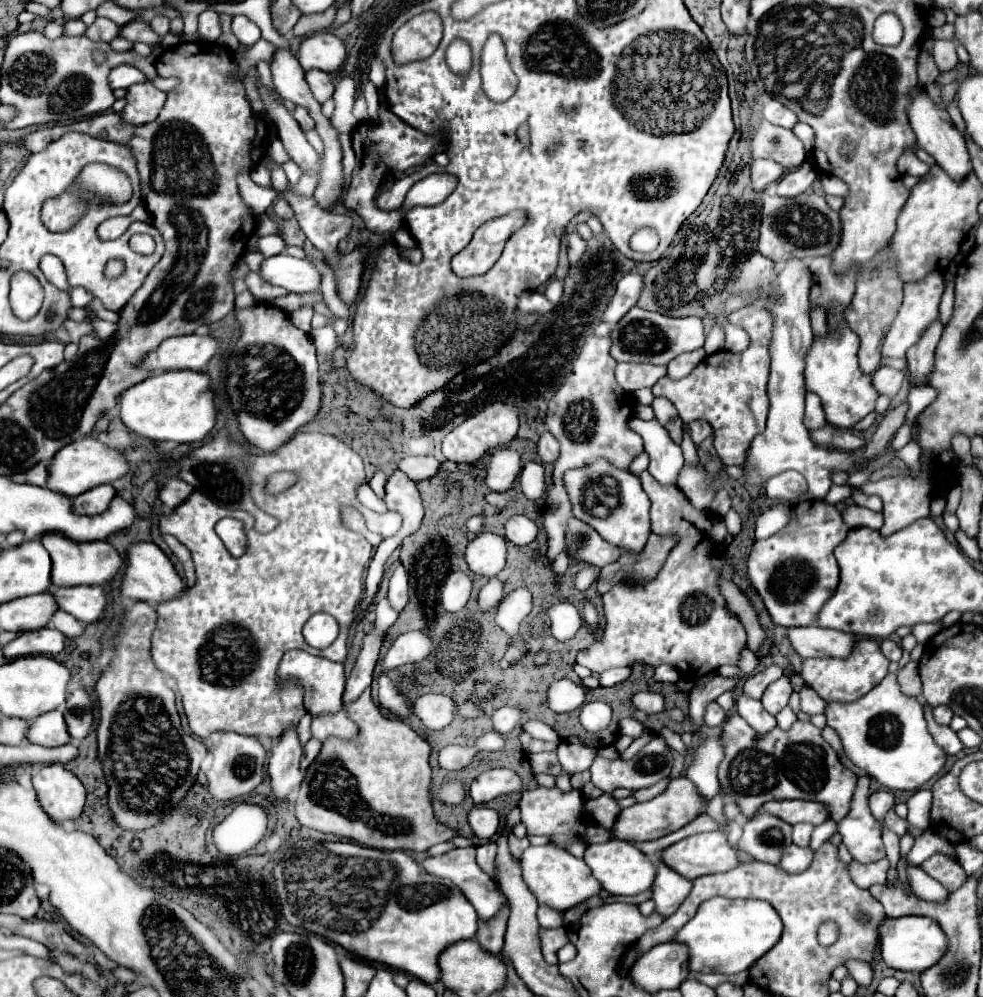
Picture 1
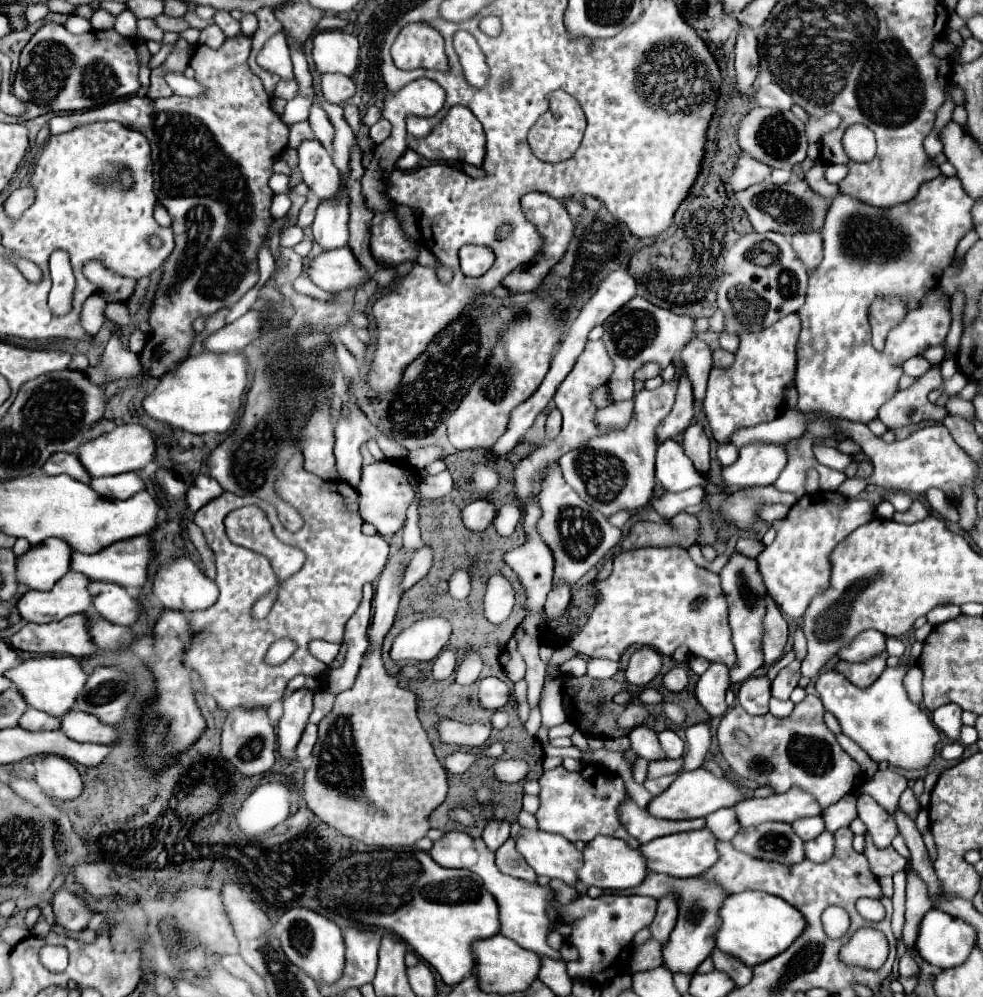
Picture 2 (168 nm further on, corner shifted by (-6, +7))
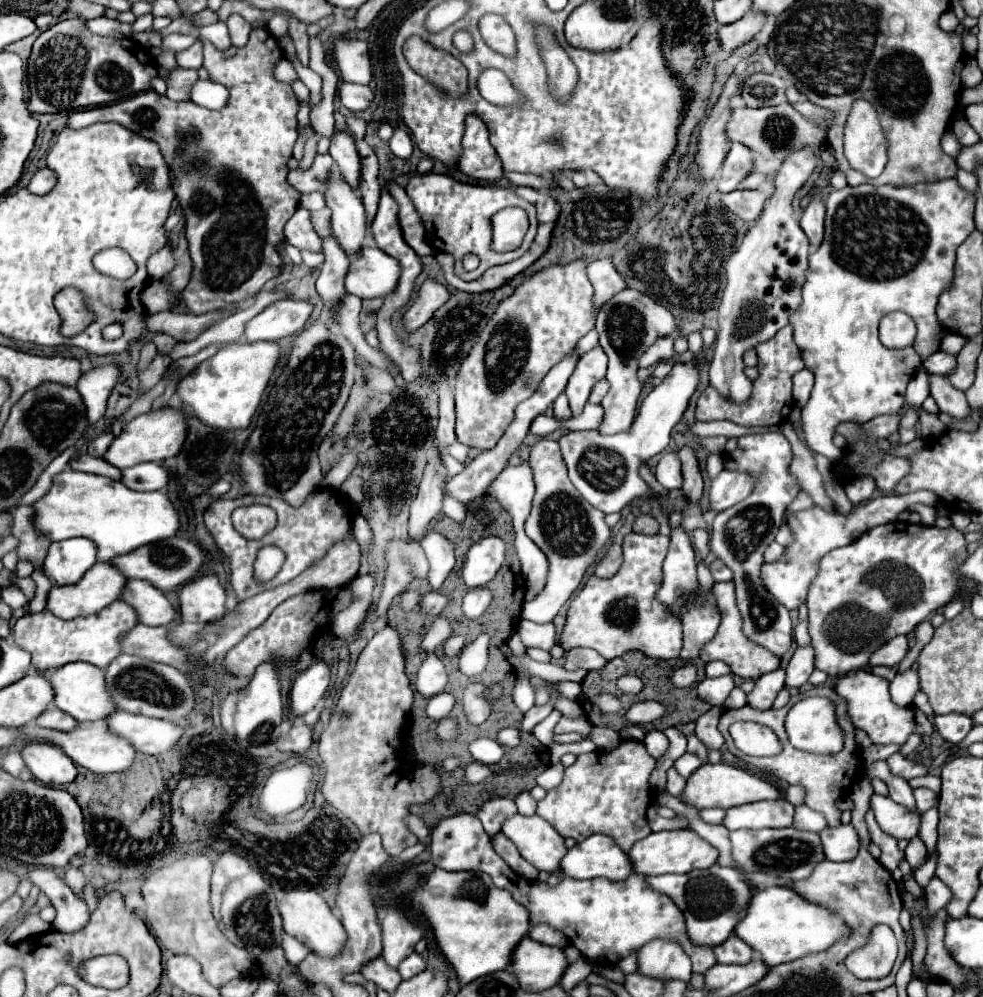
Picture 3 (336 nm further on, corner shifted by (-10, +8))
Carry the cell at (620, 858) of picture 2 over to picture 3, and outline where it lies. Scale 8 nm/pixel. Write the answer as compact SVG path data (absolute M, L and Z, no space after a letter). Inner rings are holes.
M593 834L565 854L561 860L561 872L575 880L603 876L611 882L621 882L633 874L633 862L611 836Z

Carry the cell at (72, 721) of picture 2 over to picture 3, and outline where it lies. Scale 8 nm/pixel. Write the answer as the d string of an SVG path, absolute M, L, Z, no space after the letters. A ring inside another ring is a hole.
M121 710L105 718L105 724L109 726L111 734L121 734L121 738L133 742L133 748L143 754L163 754L171 750L183 734L181 726L167 720L145 718Z

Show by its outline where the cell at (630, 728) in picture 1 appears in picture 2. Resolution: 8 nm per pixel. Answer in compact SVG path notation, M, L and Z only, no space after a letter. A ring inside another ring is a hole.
M645 725L631 729L629 731L629 741L631 741L631 749L639 757L645 757L647 761L667 759L667 755L663 753L663 749L661 749L661 745L657 741L657 733L653 733L651 729L647 729Z

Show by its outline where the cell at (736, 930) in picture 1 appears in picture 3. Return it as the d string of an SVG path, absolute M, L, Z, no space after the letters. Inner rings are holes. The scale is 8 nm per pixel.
M769 886L753 894L745 916L737 922L733 932L745 944L749 944L767 966L777 966L807 956L811 952L827 950L833 942L849 934L849 928L841 922L841 918L829 914L827 908L807 902L791 888L787 890L781 886Z

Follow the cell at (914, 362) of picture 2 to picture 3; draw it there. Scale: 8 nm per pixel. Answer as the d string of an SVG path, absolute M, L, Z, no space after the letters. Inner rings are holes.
M937 350L935 354L931 354L929 358L923 360L923 368L929 372L929 374L939 374L939 376L945 376L949 370L953 370L957 366L957 356L951 356L951 354L945 354L941 350Z

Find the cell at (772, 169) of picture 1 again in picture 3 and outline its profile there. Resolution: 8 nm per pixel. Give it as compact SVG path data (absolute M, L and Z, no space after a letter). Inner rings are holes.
M737 142L731 144L731 150L725 158L721 180L717 182L717 188L721 192L733 192L739 188L739 184L753 172L755 158L747 146L741 146Z

